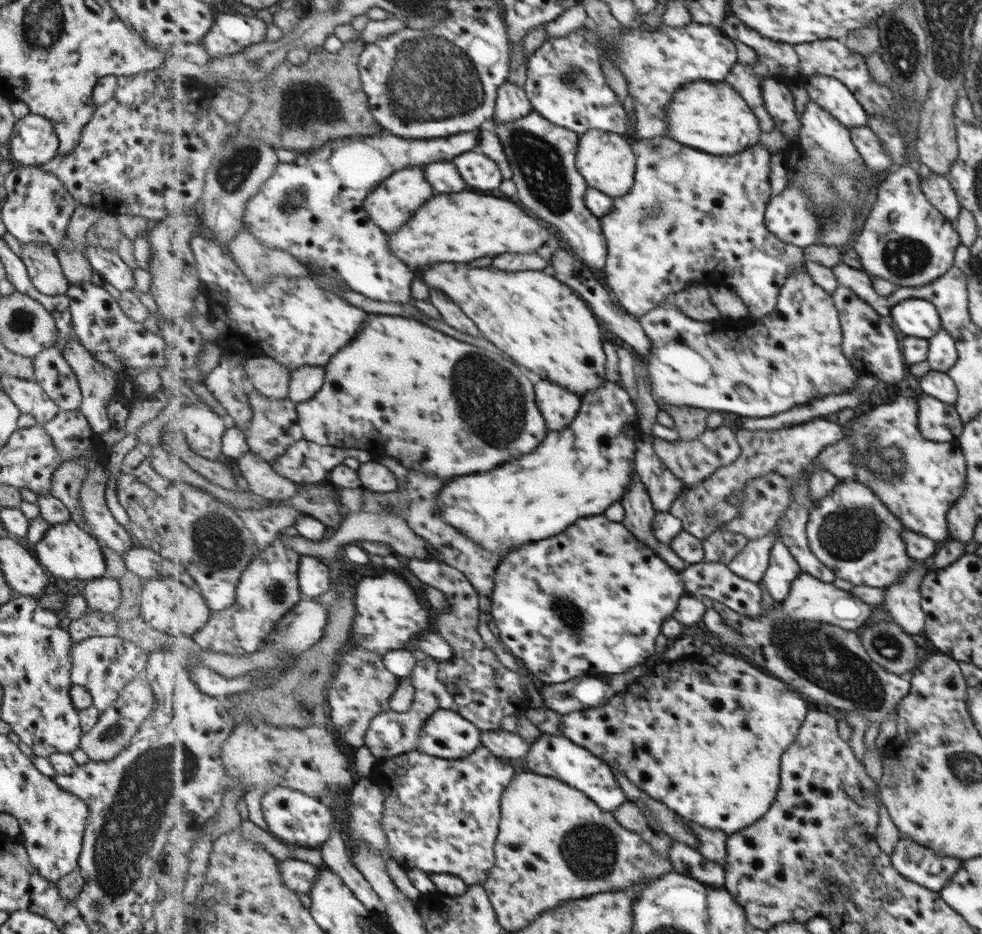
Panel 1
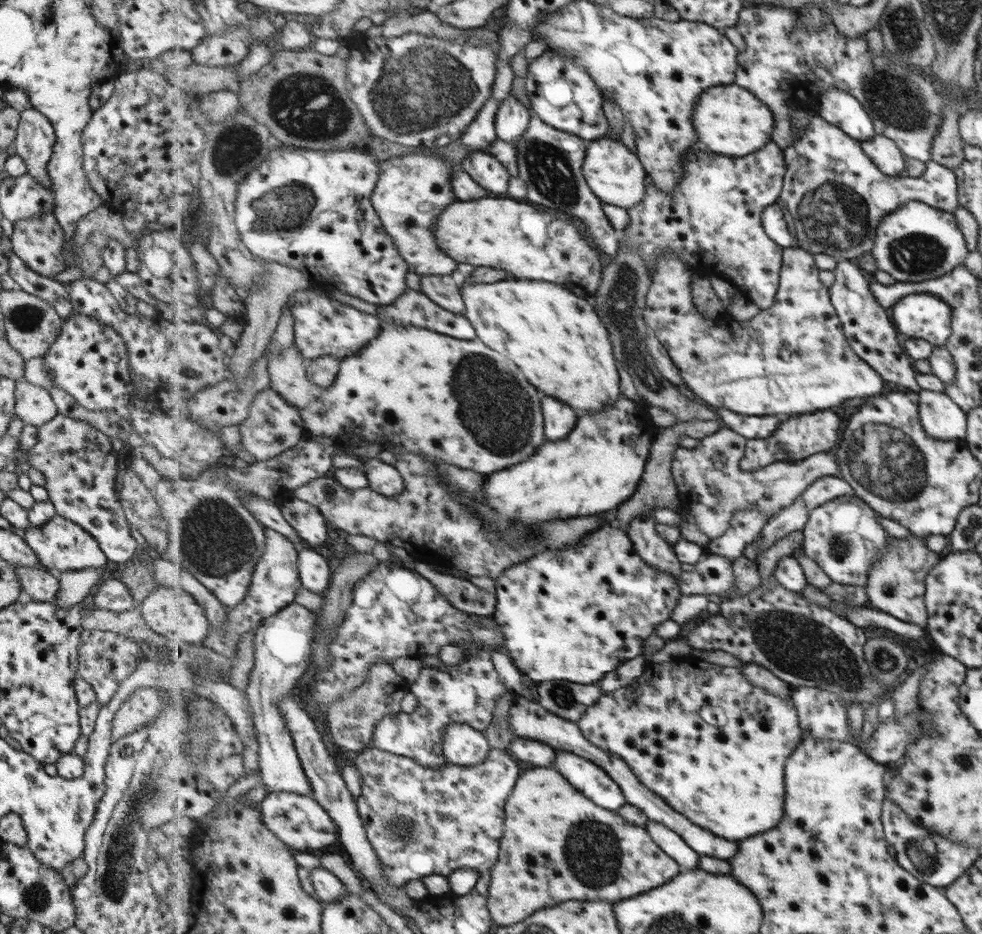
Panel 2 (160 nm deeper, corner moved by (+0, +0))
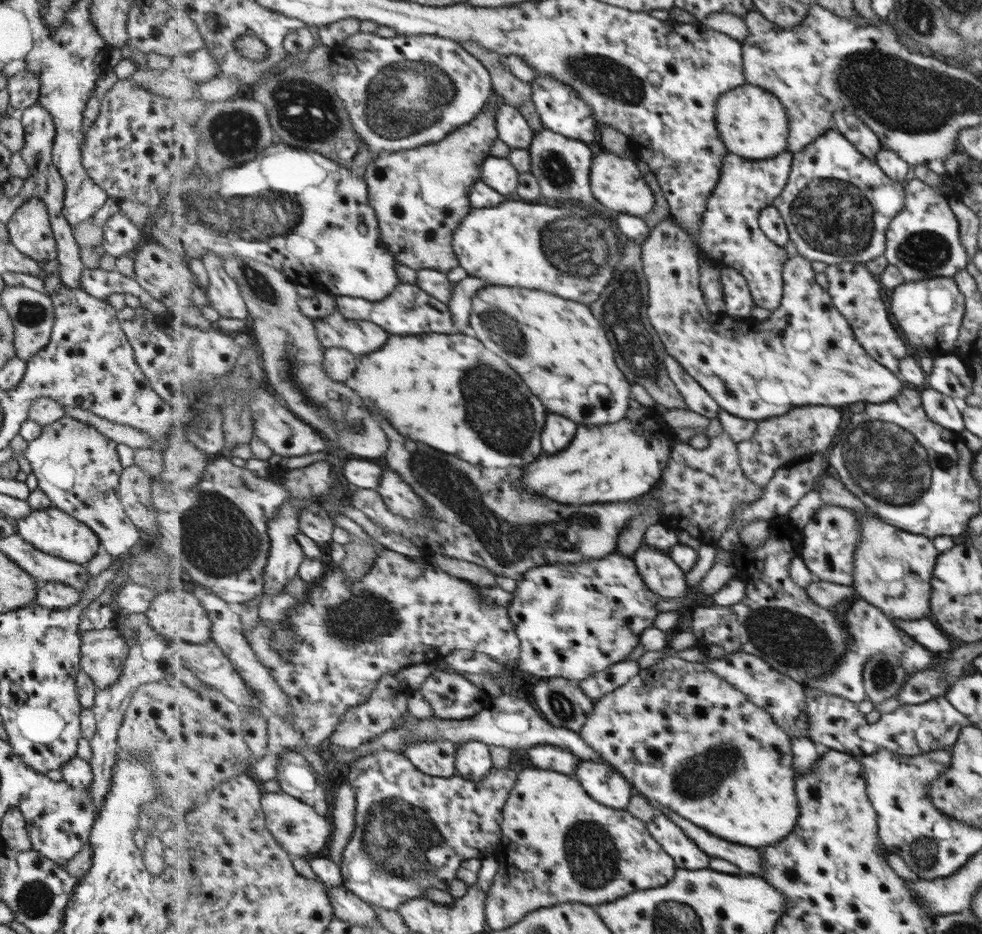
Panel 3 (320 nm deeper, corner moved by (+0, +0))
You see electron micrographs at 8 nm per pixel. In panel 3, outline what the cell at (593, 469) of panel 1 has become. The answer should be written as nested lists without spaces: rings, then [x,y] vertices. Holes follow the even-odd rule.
[[[639,402],[631,403],[628,415],[613,424],[585,424],[579,428],[573,444],[557,454],[541,456],[537,462],[527,466],[527,476],[523,478],[523,488],[539,492],[555,502],[581,506],[581,504],[618,503],[640,499],[662,480],[664,470],[672,458],[672,442],[676,438],[675,428],[662,418],[662,411],[656,407],[646,407]]]

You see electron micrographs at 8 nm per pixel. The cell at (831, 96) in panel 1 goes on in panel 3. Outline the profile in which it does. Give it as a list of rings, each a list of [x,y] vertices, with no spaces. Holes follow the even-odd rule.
[[[841,109],[834,116],[836,129],[855,147],[859,155],[873,162],[880,151],[880,141],[852,112]]]

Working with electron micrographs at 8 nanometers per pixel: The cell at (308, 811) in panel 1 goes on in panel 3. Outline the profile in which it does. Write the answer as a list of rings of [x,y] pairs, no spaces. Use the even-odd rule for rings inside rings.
[[[281,791],[269,792],[263,795],[264,798],[261,801],[266,814],[268,828],[272,831],[272,835],[281,844],[285,845],[290,855],[299,852],[299,857],[303,857],[307,856],[307,854],[321,852],[327,846],[327,842],[331,838],[331,832],[333,832],[329,817],[317,812],[316,808],[311,804],[307,804],[289,793]]]

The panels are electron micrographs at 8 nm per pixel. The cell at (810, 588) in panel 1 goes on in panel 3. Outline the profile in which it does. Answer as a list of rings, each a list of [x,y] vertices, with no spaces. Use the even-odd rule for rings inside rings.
[[[929,617],[919,620],[899,620],[892,618],[896,627],[905,632],[905,635],[912,638],[920,646],[929,649],[931,652],[947,652],[952,650],[951,640],[939,630],[940,628]]]

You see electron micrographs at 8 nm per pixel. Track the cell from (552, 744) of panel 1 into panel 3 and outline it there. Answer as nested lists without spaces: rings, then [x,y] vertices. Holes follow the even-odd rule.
[[[582,760],[577,767],[577,776],[597,802],[611,808],[627,809],[636,793],[615,767],[603,761]]]

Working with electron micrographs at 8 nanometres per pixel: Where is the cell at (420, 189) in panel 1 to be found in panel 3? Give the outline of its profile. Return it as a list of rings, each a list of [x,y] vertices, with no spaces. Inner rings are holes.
[[[493,94],[484,110],[471,123],[457,127],[447,138],[439,143],[412,149],[413,152],[386,153],[379,156],[366,169],[364,179],[368,183],[369,202],[376,209],[380,221],[380,231],[389,250],[396,256],[400,264],[412,268],[416,272],[433,269],[447,274],[450,268],[460,265],[456,256],[453,239],[460,222],[465,220],[474,209],[470,192],[476,182],[482,180],[481,167],[491,157],[491,146],[500,138],[498,131],[498,110],[506,104],[499,100],[499,94]]]

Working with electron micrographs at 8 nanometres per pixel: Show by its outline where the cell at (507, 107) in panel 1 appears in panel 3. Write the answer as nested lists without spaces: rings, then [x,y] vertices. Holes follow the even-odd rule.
[[[503,104],[498,110],[497,120],[500,139],[511,149],[528,149],[532,146],[535,132],[516,106]]]

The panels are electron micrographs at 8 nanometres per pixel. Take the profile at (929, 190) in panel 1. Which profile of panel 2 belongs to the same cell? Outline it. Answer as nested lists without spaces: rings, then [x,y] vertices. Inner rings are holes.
[[[819,114],[813,117],[807,131],[793,148],[797,150],[797,156],[807,160],[787,160],[789,171],[784,178],[780,199],[804,240],[800,246],[814,255],[827,254],[847,261],[871,252],[880,220],[907,200],[919,201],[952,214],[958,207],[956,178],[952,169],[928,162],[920,177],[906,174],[887,176],[863,154],[858,141],[849,138]],[[795,170],[801,172],[801,186],[799,172]],[[791,171],[795,176],[791,176]]]

